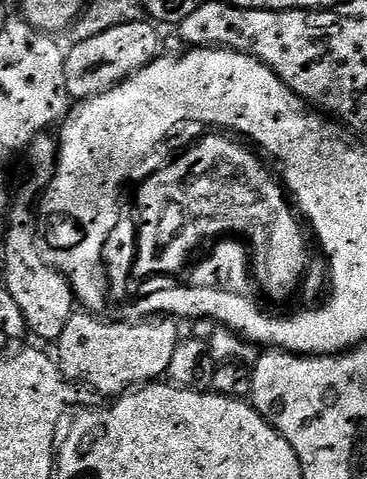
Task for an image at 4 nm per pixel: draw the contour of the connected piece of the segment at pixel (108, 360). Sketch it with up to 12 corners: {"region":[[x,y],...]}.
{"region":[[73,311],[55,341],[65,380],[119,398],[159,381],[172,318]]}

